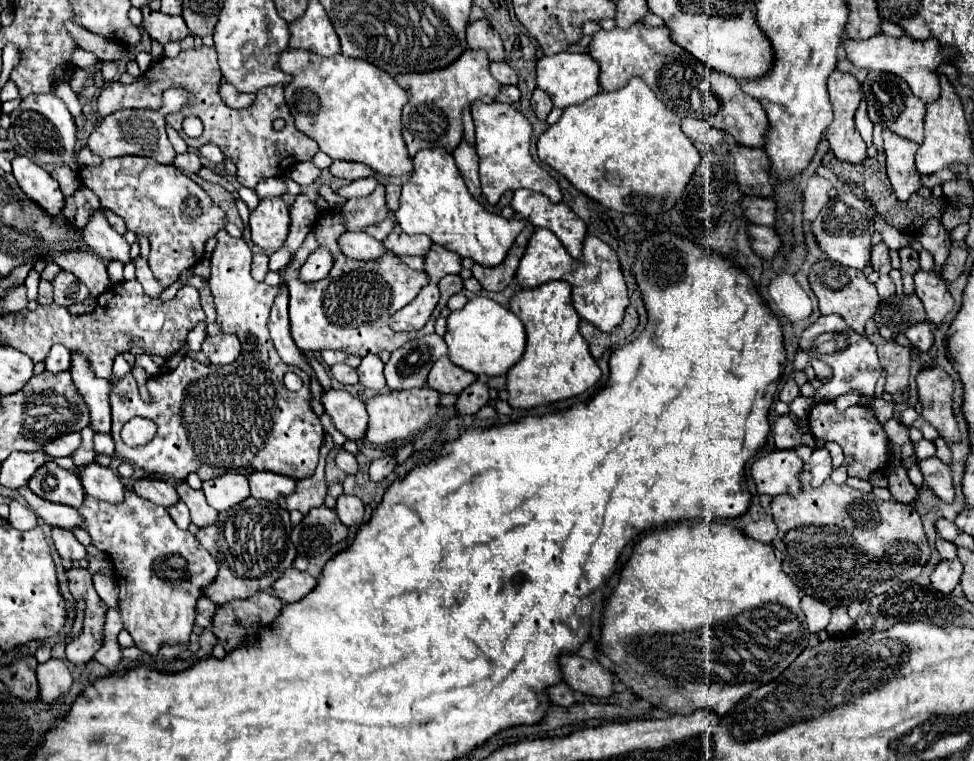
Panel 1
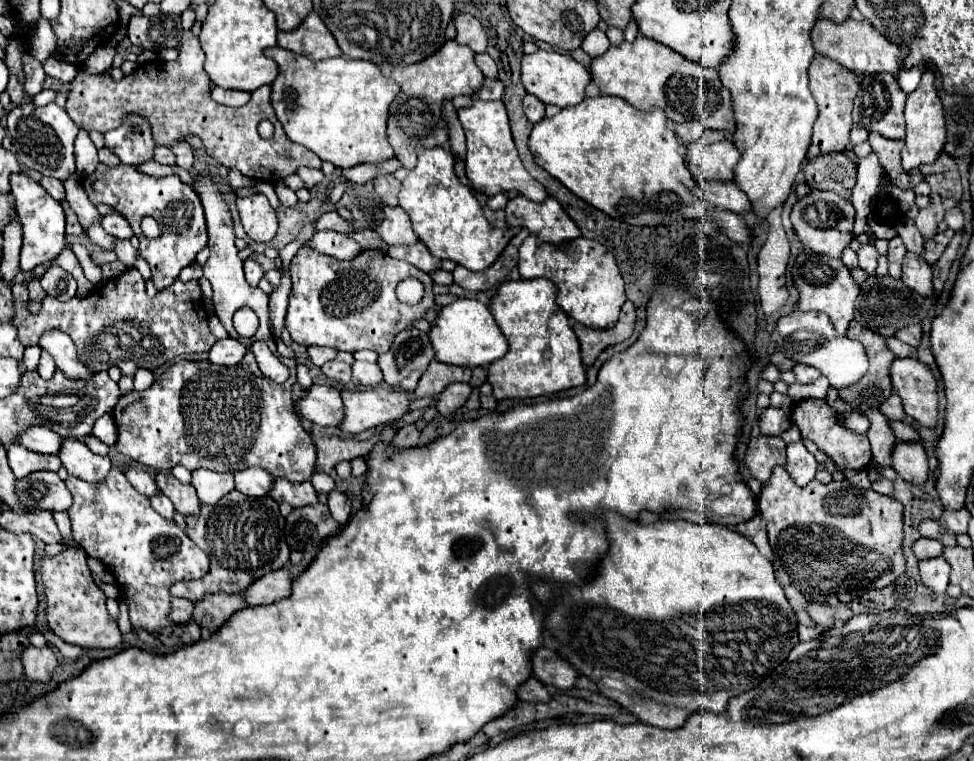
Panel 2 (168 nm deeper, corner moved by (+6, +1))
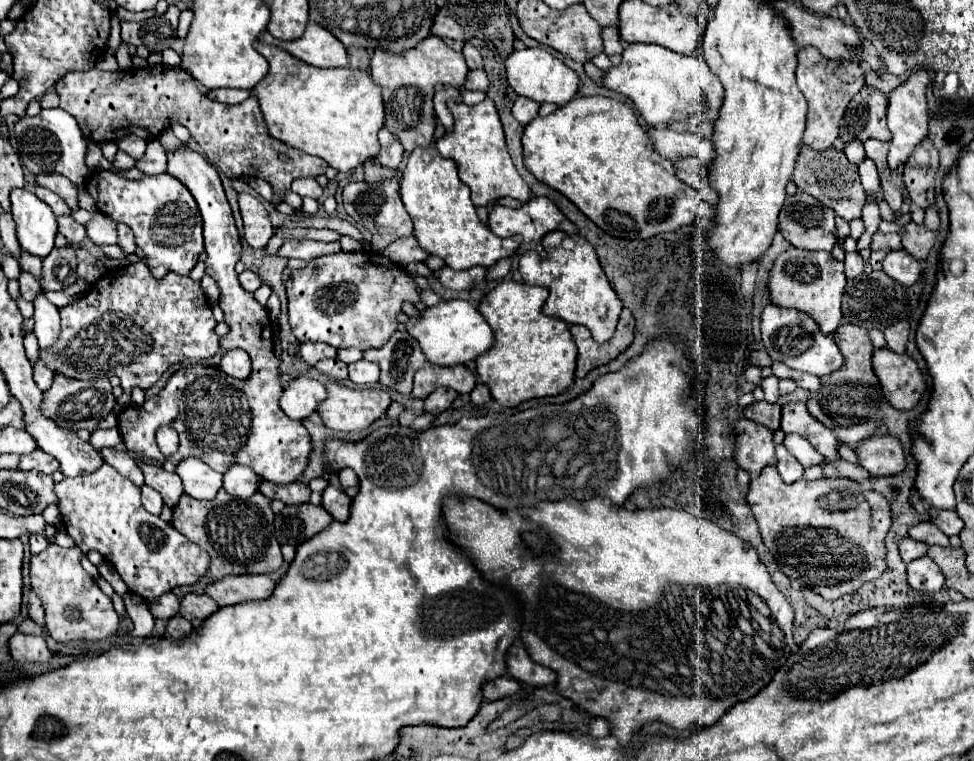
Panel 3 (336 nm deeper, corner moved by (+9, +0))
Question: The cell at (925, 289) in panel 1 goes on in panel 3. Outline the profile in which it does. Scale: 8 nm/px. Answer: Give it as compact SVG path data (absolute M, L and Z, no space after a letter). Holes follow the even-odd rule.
M894 250L884 258L884 272L894 280L898 280L900 284L912 286L918 282L922 274L922 266L906 250Z

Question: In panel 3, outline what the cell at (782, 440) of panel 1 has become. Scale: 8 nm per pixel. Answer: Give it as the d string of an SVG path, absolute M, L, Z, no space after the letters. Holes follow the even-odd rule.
M754 402L744 410L744 416L756 424L762 424L766 428L778 430L780 428L780 418L782 418L782 406L780 404L770 404L770 402Z

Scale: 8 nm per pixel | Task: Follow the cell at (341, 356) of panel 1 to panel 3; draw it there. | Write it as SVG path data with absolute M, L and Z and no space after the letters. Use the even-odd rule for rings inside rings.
M306 342L306 344L300 346L300 356L302 356L310 366L314 366L318 360L326 358L326 354L324 354L324 344L320 344L320 342Z

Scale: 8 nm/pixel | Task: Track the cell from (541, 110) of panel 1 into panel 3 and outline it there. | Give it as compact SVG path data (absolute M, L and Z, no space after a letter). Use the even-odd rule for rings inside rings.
M520 96L516 100L516 104L512 106L512 114L520 124L528 124L538 116L538 108L540 108L540 104L536 104L534 100Z

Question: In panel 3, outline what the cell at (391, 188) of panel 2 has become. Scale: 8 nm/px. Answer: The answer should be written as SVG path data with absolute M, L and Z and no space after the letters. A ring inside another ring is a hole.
M366 160L366 162L364 162L364 174L366 174L366 182L370 182L370 184L380 184L380 182L392 180L394 170L384 168L384 166L378 166L374 160Z

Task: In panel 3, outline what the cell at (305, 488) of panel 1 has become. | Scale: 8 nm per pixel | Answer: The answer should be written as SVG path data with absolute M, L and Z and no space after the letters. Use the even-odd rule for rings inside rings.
M262 480L260 492L270 500L282 500L284 504L304 504L310 500L310 488L304 482L292 482L286 486L276 486L272 482Z

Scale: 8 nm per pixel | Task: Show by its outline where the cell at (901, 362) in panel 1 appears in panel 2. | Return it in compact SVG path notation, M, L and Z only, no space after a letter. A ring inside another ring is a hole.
M851 321L847 329L847 337L863 343L869 359L869 369L867 375L859 379L859 383L853 383L851 387L839 391L839 397L859 413L865 413L867 409L879 409L879 405L883 405L891 397L889 367L895 355L887 349L885 337L875 335L873 331L865 329L857 321Z

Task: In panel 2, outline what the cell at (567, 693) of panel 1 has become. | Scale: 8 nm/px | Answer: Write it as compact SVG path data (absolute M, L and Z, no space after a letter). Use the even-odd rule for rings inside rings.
M535 677L527 679L525 683L521 683L517 687L517 697L521 701L543 701L543 703L547 703L551 699L549 693L547 693L547 689Z

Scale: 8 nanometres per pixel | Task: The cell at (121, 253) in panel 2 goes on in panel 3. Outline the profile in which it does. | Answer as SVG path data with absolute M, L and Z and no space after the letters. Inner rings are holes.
M98 212L98 214L94 216L94 220L86 224L86 230L88 230L88 238L90 238L96 246L118 244L116 222L114 222L110 216L104 216L102 212Z

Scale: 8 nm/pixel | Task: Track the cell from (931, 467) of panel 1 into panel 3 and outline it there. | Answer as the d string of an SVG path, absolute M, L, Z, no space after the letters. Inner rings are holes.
M892 434L872 436L856 444L860 466L872 476L894 476L906 470L906 454L902 442Z

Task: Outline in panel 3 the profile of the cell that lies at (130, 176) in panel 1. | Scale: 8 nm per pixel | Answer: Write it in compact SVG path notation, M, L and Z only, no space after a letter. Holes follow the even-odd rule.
M102 170L90 174L84 186L96 200L96 208L102 214L108 214L112 220L124 222L134 230L136 244L144 252L144 260L156 280L160 280L168 272L186 276L194 268L198 256L204 252L202 218L196 200L188 192L188 188L180 184L180 180L170 174L128 180L122 174Z

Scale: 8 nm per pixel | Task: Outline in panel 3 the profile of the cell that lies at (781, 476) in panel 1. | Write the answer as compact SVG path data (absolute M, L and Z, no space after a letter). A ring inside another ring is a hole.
M746 418L736 422L736 452L734 458L752 478L758 478L762 468L776 464L774 432Z

